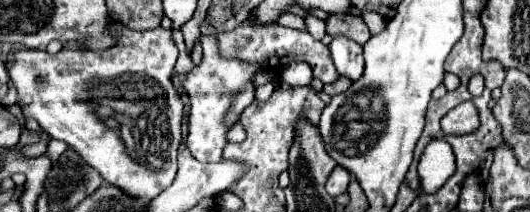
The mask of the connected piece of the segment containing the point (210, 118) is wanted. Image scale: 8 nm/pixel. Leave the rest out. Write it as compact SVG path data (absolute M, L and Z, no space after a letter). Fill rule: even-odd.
M205 35L201 39L203 45L203 61L197 65L183 81L183 91L189 95L191 101L191 115L189 115L189 135L187 147L199 161L215 163L221 159L223 147L227 145L227 127L225 127L225 113L231 105L231 99L237 95L239 87L251 83L253 77L263 69L261 65L243 63L237 59L223 59L217 51L217 43L213 35Z

